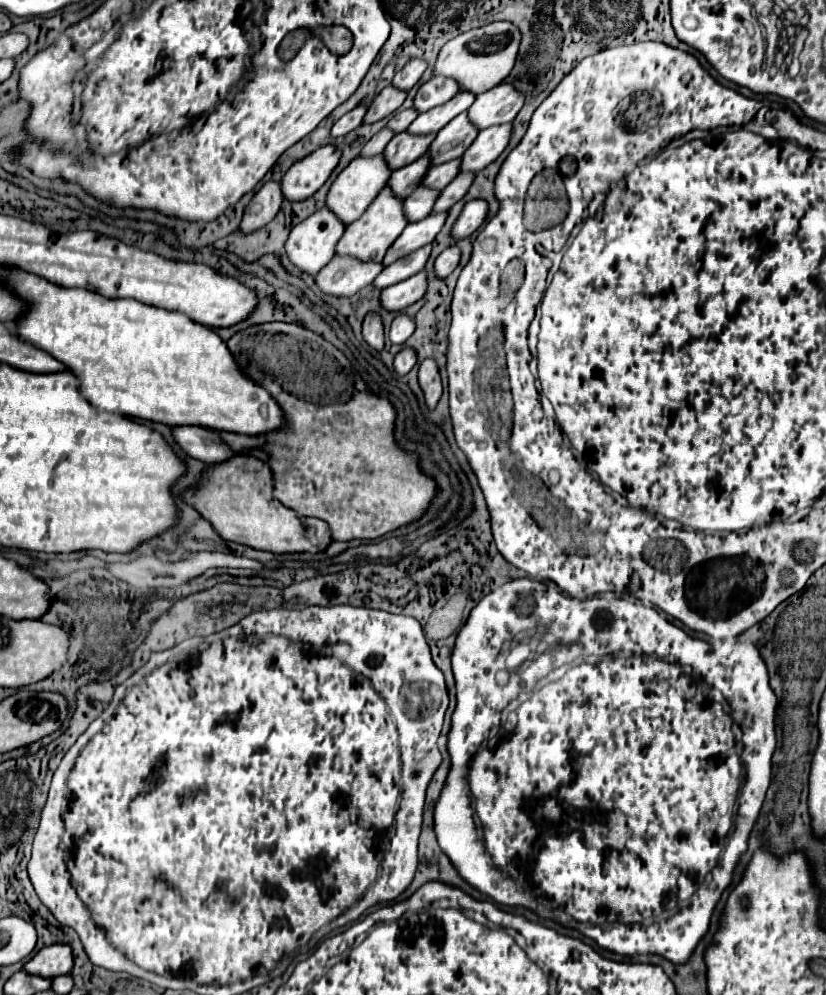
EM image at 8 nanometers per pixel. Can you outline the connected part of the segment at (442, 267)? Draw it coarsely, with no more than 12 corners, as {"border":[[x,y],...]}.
{"border":[[457,245],[447,247],[433,265],[437,279],[445,279],[459,263]]}

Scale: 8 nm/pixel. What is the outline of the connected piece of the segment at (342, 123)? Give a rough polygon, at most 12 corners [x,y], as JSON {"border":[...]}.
{"border":[[367,105],[345,113],[331,129],[331,137],[343,137],[363,121]]}

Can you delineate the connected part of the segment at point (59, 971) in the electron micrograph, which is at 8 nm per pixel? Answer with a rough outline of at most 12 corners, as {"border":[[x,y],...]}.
{"border":[[71,947],[37,951],[23,971],[53,979],[73,967]]}

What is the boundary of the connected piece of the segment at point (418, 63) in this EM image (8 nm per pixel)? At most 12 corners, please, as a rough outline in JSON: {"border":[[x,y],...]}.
{"border":[[411,59],[395,73],[391,85],[409,89],[421,79],[425,61]]}

